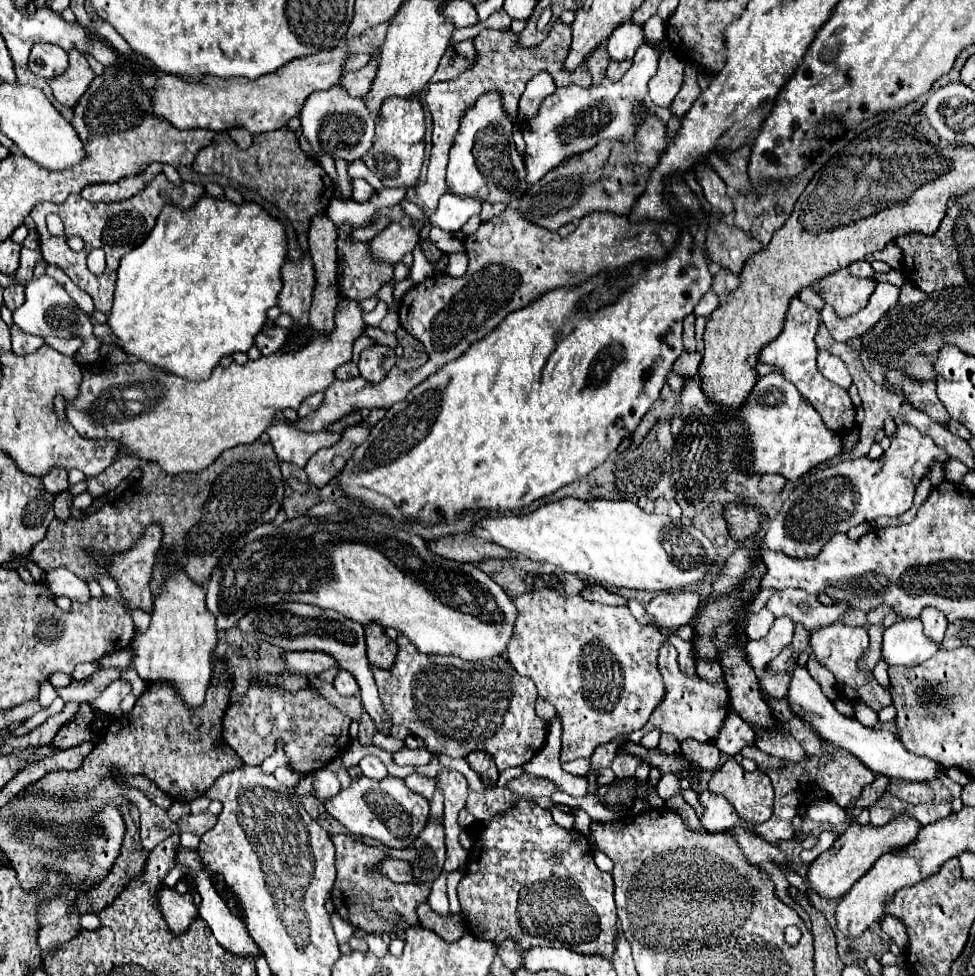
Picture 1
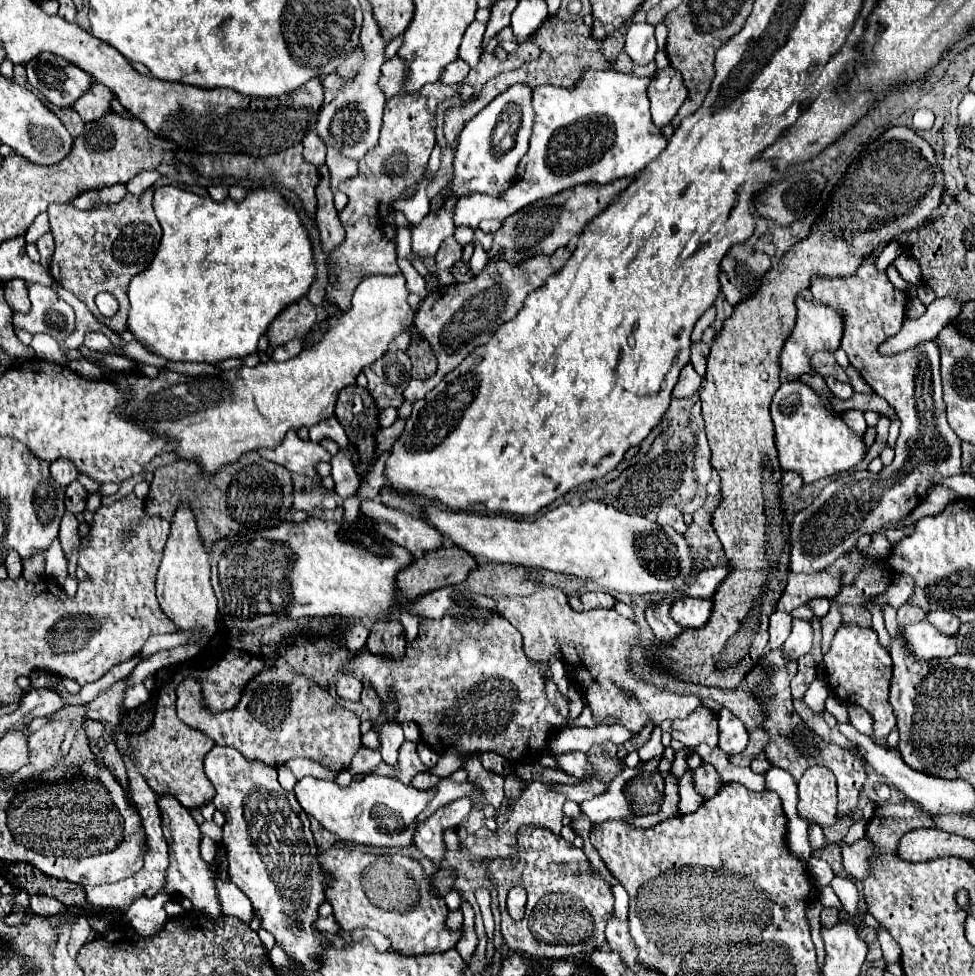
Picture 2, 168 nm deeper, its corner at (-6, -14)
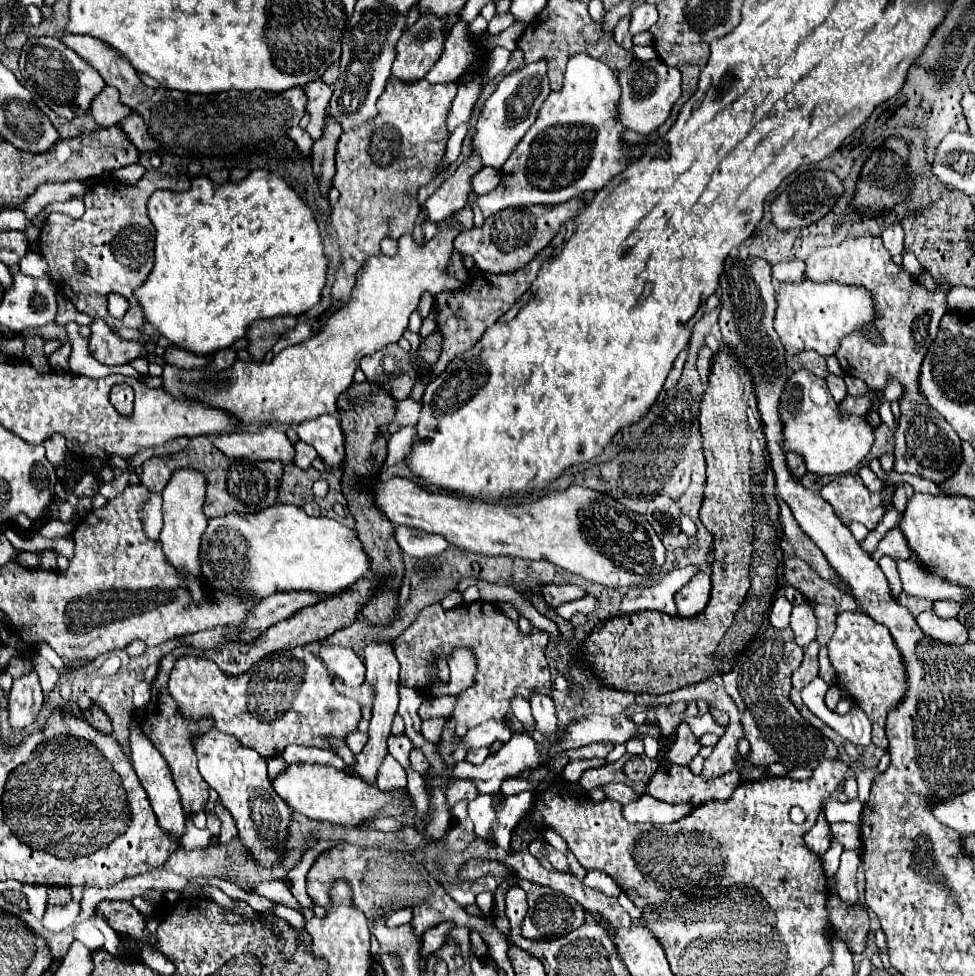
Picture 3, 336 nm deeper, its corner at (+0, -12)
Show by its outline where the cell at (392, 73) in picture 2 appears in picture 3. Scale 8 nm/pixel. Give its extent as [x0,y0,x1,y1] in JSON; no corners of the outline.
[391,16,447,82]

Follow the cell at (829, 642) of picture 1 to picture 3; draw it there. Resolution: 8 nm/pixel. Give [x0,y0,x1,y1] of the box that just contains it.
[827,612,905,748]

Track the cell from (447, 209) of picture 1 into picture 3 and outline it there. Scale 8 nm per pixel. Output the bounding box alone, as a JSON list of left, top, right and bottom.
[467,54,633,218]

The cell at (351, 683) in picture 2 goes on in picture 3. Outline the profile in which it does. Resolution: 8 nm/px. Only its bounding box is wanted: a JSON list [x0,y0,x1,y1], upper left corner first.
[319,646,365,688]

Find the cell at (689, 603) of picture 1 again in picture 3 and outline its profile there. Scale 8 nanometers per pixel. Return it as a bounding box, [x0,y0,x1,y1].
[675,572,711,618]

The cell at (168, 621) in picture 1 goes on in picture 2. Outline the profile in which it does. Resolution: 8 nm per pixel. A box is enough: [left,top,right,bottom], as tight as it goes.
[157,506,217,638]

